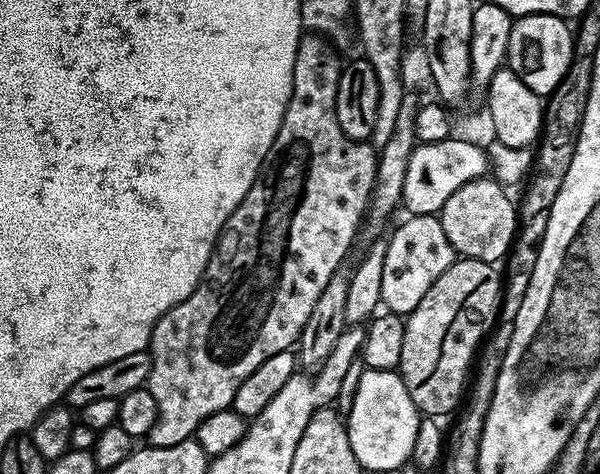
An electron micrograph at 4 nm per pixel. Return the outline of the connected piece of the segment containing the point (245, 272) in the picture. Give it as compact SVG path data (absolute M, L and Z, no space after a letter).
M314 33L304 34L297 49L297 65L293 69L293 97L289 101L289 109L285 109L285 121L281 121L281 129L277 133L277 141L273 145L270 156L259 176L258 181L249 189L245 201L237 205L237 209L223 226L219 234L219 243L211 255L209 265L205 269L203 279L197 289L181 305L169 309L155 323L153 337L149 352L151 354L152 369L146 381L146 388L155 394L157 401L157 421L153 425L149 436L152 447L172 447L181 441L192 438L195 431L205 421L205 417L213 417L213 413L226 411L232 406L234 395L241 388L242 383L253 374L263 362L269 360L274 354L290 351L298 344L302 330L305 329L309 315L317 303L318 297L324 292L336 270L344 266L343 258L359 231L359 223L364 222L371 201L372 192L375 190L375 169L377 166L377 151L370 142L356 141L345 137L341 125L337 121L337 93L339 92L339 76L341 62L335 56L336 48L321 35Z

